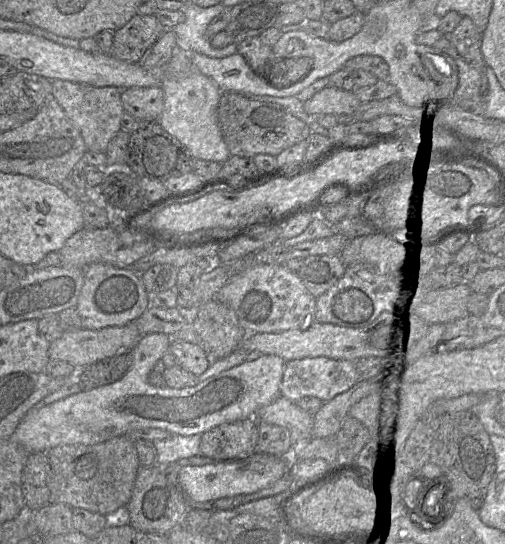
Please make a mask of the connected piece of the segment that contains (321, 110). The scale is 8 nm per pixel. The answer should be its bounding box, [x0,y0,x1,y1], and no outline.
[303,86,361,116]

